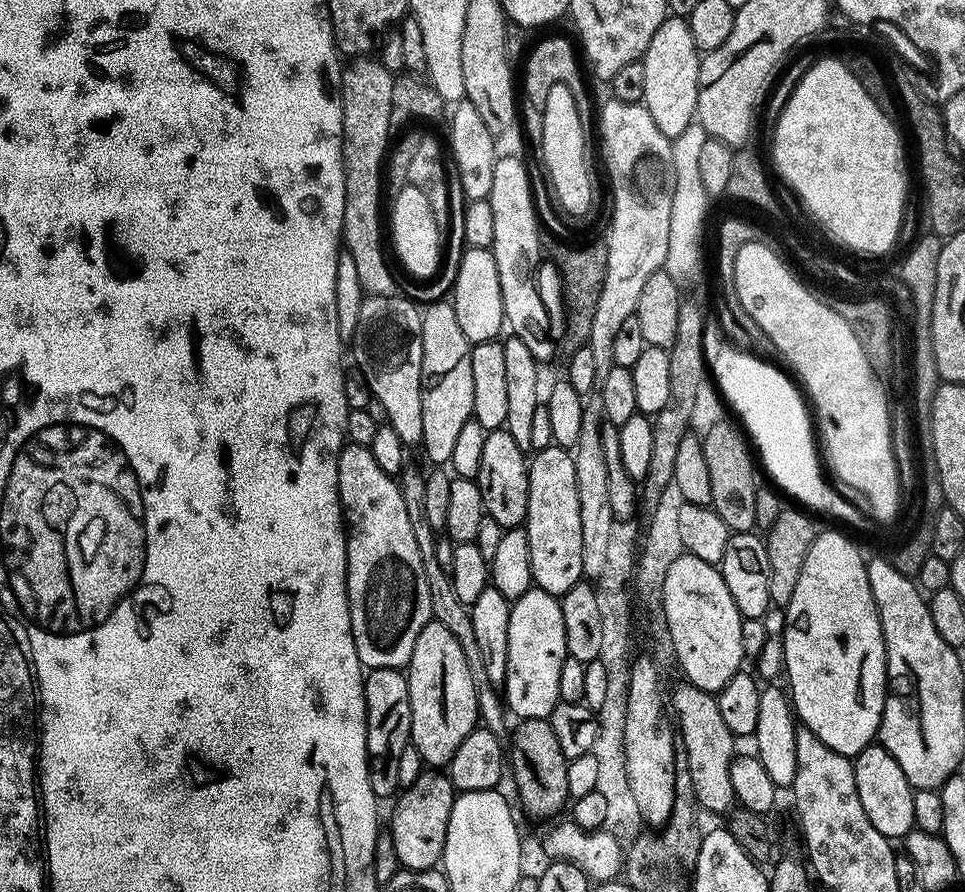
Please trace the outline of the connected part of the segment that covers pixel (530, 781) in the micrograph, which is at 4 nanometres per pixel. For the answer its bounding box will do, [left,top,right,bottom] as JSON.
[510,719,570,820]

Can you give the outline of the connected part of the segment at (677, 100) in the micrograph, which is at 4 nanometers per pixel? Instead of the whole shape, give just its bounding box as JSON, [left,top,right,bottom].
[642,18,702,142]

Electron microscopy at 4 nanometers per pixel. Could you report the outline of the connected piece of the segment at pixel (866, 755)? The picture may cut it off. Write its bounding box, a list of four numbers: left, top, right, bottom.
[855,746,916,842]

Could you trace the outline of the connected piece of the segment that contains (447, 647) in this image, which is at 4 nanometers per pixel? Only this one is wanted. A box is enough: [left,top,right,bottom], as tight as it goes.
[406,624,481,769]

